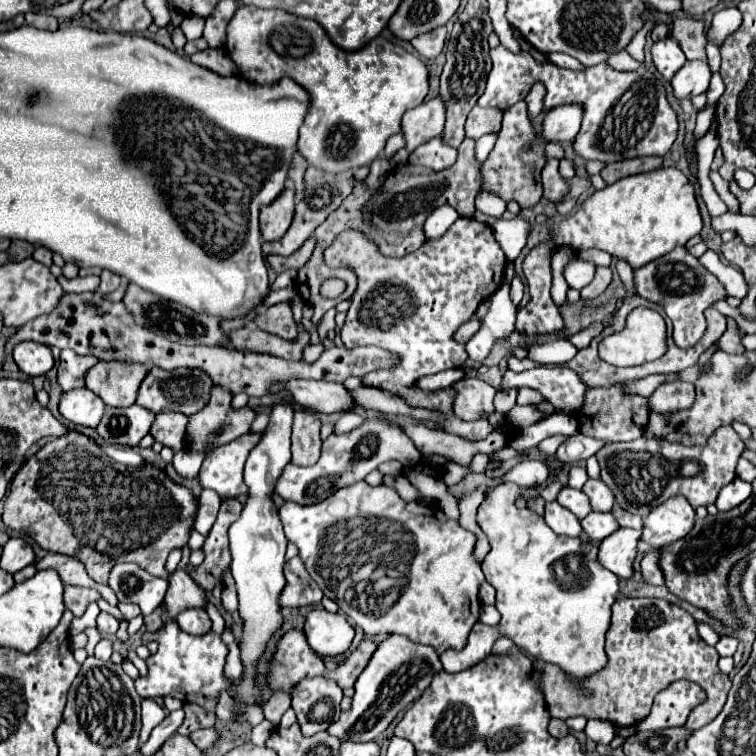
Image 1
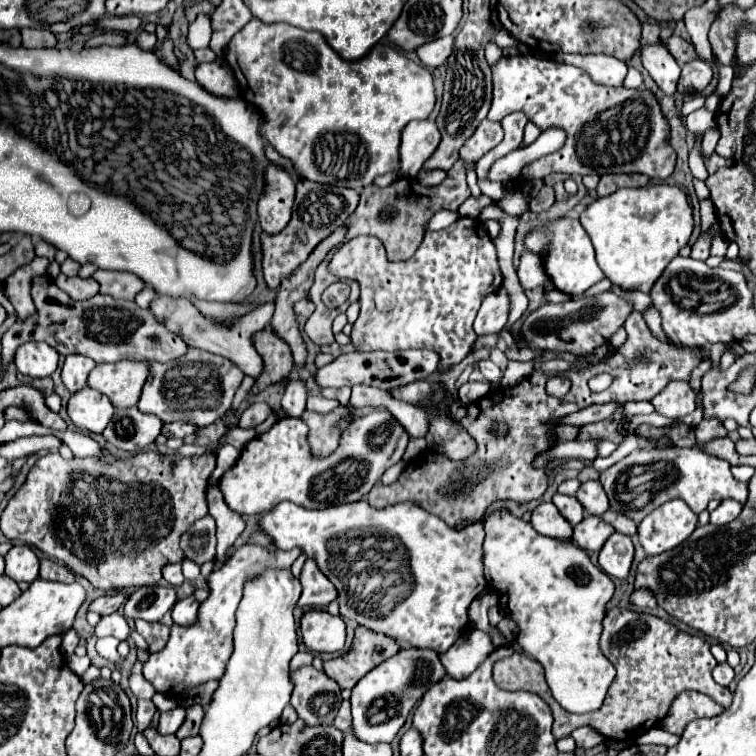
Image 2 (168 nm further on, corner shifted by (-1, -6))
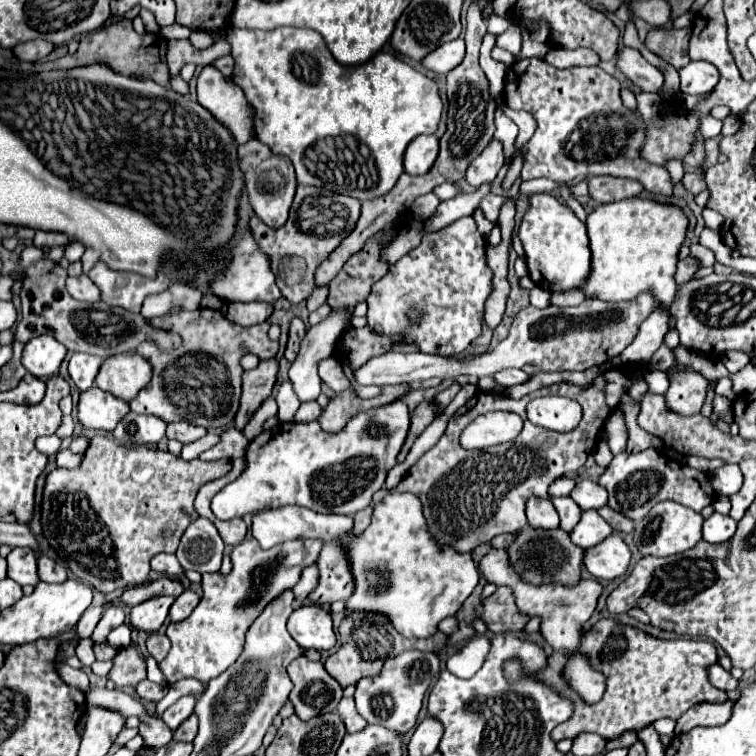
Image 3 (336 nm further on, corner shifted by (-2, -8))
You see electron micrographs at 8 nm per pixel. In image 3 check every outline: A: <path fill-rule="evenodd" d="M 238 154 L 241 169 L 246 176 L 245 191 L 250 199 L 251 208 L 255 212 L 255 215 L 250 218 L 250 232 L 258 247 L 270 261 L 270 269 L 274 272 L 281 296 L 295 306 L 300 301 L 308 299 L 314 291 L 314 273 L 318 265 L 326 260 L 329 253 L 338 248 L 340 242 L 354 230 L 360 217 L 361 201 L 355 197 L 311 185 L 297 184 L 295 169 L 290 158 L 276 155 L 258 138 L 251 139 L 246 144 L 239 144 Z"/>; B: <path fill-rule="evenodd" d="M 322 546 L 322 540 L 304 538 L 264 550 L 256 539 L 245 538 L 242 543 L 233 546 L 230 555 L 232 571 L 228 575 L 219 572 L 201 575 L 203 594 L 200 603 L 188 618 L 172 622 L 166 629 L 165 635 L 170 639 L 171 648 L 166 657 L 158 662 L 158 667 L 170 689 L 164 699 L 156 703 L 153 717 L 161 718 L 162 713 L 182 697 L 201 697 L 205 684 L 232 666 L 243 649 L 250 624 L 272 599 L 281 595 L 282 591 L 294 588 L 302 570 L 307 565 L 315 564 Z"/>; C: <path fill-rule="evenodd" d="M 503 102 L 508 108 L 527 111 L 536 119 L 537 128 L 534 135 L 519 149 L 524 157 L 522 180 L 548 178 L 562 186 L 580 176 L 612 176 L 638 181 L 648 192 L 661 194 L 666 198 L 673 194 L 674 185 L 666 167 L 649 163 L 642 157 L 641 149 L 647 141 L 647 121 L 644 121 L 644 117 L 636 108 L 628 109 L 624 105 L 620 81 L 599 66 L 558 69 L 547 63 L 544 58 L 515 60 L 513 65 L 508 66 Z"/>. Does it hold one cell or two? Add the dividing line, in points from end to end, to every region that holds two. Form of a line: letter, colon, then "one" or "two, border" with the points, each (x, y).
A: two, border (297, 184), (288, 210), (288, 216), (281, 226), (277, 228), (271, 227), (254, 215)
B: two, border (204, 684), (196, 678), (188, 677), (168, 685)
C: one

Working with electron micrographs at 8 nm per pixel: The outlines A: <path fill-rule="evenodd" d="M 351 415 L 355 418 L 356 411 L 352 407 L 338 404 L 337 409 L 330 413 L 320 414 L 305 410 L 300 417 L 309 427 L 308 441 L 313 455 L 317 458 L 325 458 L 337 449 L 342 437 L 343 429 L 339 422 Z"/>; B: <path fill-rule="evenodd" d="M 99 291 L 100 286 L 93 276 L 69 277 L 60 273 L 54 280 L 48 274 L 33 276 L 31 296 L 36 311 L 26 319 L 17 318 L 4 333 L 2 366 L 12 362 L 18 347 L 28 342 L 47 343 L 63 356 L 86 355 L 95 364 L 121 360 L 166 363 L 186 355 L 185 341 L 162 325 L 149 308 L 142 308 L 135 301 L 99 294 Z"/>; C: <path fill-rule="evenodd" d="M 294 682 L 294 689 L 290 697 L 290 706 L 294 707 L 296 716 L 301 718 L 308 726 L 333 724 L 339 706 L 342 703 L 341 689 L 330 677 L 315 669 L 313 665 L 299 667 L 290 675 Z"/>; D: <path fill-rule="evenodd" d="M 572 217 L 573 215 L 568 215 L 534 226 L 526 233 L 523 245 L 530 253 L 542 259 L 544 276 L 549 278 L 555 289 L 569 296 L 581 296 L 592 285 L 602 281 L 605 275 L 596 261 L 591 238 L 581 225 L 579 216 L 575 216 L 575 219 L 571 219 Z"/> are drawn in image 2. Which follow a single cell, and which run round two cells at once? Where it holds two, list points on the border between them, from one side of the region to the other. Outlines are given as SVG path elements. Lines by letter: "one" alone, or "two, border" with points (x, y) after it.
A: one
B: two, border (54, 280), (60, 288), (75, 300), (90, 298), (98, 294)
C: one
D: one

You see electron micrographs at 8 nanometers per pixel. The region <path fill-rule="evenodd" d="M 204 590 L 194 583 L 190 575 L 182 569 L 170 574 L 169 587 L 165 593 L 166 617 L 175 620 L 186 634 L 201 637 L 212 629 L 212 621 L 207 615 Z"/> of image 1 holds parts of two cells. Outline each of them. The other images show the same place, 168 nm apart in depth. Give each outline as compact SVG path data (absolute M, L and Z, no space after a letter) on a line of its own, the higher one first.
M174 570L174 573L170 574L169 587L163 602L166 617L175 620L186 609L205 609L208 601L206 596L204 590L191 580L186 571Z
M186 609L182 611L175 622L186 631L186 634L201 637L212 629L212 621L204 609Z

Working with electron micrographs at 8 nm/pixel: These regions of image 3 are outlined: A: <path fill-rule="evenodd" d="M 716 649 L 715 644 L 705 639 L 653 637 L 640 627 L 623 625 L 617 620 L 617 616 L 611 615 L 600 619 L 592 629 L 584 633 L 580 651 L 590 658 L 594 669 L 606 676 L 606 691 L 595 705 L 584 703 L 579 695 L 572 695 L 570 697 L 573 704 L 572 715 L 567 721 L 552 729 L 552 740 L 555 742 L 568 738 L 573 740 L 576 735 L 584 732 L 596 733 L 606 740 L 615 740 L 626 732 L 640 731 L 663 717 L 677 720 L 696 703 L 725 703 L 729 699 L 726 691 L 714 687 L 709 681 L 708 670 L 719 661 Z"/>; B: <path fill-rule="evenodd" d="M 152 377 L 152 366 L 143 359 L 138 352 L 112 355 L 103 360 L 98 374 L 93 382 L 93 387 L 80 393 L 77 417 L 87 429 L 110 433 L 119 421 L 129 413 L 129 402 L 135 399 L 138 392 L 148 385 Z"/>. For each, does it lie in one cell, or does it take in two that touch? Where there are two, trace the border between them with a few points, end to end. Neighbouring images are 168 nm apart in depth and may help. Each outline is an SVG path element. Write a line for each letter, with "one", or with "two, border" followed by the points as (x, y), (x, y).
A: one
B: two, border (93, 386), (98, 386), (128, 402)

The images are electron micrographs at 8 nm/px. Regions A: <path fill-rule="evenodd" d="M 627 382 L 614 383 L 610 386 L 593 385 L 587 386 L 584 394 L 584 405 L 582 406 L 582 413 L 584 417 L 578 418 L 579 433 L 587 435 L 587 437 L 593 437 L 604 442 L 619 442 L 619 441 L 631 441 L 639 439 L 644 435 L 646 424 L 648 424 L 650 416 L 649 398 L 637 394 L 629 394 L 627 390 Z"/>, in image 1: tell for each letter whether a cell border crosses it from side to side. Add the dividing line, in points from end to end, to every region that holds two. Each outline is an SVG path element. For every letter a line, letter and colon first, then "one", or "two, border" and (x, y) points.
A: one

